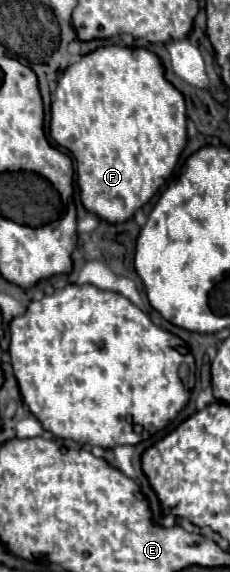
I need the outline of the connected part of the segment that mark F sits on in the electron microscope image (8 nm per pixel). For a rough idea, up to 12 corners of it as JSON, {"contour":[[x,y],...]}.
{"contour":[[106,45],[52,97],[88,211],[128,221],[186,145],[148,49]]}

